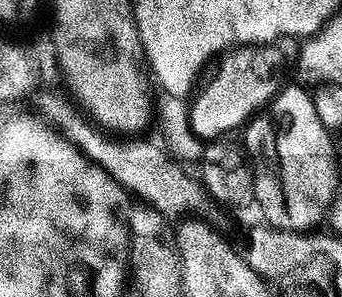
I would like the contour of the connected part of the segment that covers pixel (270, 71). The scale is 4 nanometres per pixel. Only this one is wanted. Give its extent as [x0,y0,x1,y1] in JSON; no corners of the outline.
[189,36,300,141]

